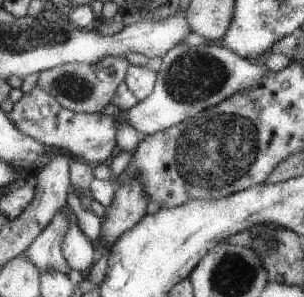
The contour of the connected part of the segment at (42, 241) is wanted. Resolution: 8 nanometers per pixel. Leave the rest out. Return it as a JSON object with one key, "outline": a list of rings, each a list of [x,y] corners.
{"outline":[[[66,203],[58,209],[52,222],[36,237],[26,253],[28,258],[38,265],[41,274],[56,269],[68,274],[69,266],[61,253],[61,242],[69,227],[69,207]]]}

